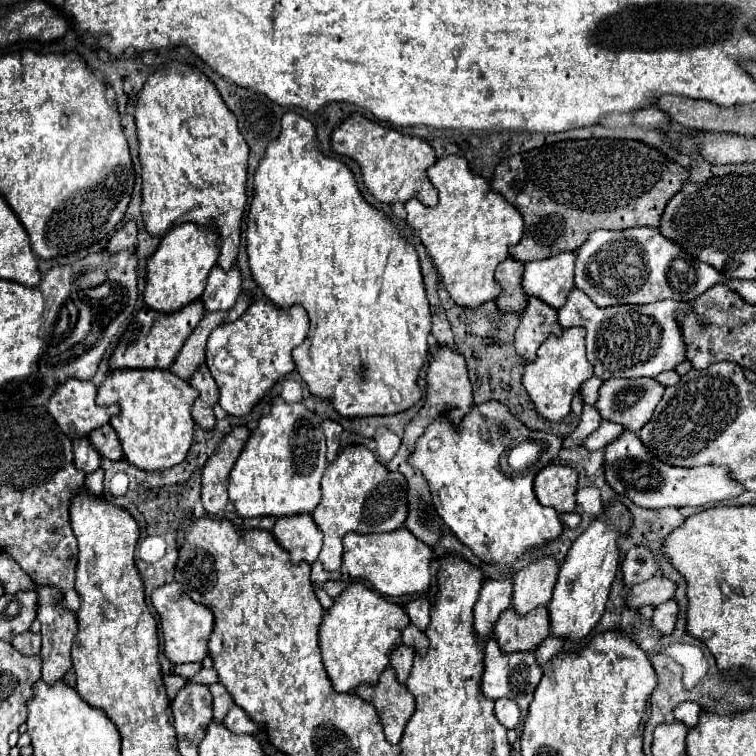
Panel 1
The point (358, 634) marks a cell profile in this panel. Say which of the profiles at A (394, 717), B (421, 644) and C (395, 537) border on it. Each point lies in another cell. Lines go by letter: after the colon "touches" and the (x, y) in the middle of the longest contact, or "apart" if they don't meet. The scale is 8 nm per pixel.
A: touches (370, 684)
B: touches (401, 633)
C: touches (371, 587)

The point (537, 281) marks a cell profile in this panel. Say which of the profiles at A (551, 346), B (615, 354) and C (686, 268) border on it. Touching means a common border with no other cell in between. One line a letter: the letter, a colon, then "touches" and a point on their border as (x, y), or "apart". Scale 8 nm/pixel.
A: apart
B: touches (566, 298)
C: touches (572, 270)

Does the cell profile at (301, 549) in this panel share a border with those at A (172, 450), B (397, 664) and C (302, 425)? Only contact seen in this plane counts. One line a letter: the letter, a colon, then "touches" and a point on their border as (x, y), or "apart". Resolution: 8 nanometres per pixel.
A: apart
B: apart
C: touches (293, 514)

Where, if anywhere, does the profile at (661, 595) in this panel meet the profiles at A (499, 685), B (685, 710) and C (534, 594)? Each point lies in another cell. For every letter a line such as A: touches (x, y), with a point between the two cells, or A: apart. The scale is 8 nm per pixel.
A: apart
B: apart
C: apart

